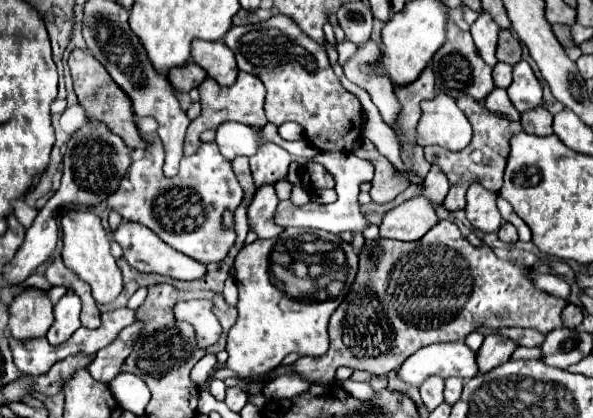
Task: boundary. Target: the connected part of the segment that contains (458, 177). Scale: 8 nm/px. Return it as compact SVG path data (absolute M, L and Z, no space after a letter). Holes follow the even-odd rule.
M461 96L457 100L457 106L467 114L467 118L475 130L471 144L459 152L449 152L449 150L437 145L425 148L427 162L439 164L451 182L451 190L449 190L445 204L443 204L449 212L465 208L465 192L471 182L479 182L483 188L487 188L491 192L499 192L499 188L503 184L503 170L505 170L507 156L509 156L509 140L513 134L517 134L521 130L519 122L511 122L499 114L489 112L481 100L473 100L471 96ZM473 152L481 152L481 158L477 162L471 158Z

